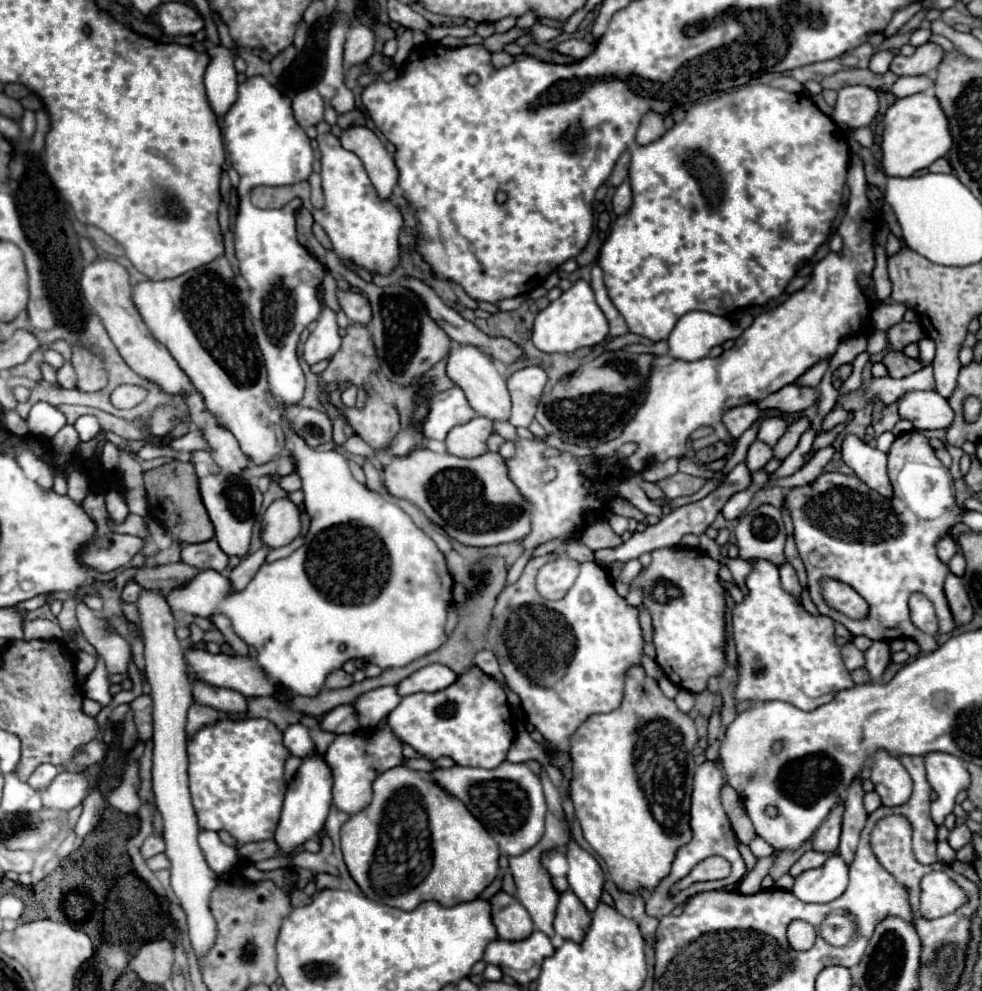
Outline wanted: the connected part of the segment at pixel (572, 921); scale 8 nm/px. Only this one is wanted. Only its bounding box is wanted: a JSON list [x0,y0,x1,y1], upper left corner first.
[554,892,590,942]

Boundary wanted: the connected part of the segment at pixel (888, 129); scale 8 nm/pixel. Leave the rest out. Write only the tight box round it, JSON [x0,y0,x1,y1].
[882,94,952,176]

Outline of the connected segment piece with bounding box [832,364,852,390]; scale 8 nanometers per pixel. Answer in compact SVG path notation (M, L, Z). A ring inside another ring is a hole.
M842 364L836 372L834 372L834 378L832 378L832 384L834 384L834 388L836 390L840 390L840 386L842 386L842 382L848 378L852 374L852 364Z

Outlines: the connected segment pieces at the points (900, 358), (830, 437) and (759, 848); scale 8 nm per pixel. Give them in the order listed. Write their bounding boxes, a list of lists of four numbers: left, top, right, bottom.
[[882,350,926,378],[812,422,846,450],[749,836,774,859]]

